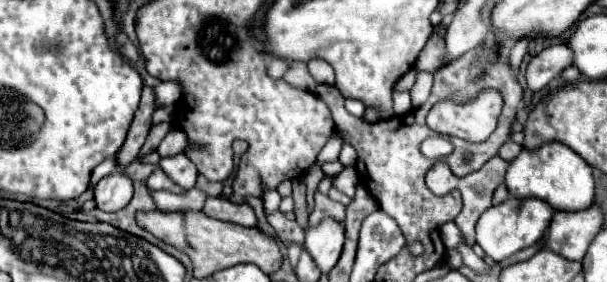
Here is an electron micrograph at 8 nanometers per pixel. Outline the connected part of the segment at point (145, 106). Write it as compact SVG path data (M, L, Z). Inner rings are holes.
M143 87L143 97L141 97L139 109L135 113L135 119L131 123L131 129L127 133L127 139L125 139L123 147L117 151L117 163L119 165L127 165L137 157L137 153L143 147L145 137L153 125L151 115L155 109L157 109L157 103L155 103L153 87Z

